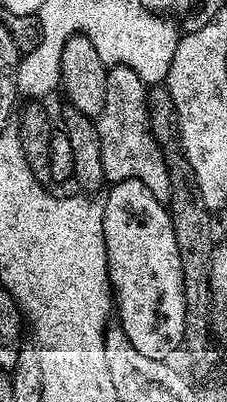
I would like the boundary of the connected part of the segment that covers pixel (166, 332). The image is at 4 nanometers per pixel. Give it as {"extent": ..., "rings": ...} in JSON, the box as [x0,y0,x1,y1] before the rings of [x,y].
{"extent":[102,180,184,361],"rings":[[[125,180],[109,190],[111,192],[104,199],[102,221],[117,323],[124,334],[128,334],[128,342],[132,342],[140,354],[169,361],[170,355],[184,344],[184,270],[180,270],[180,246],[176,246],[169,207],[158,200],[156,194],[144,186],[144,182]]]}

